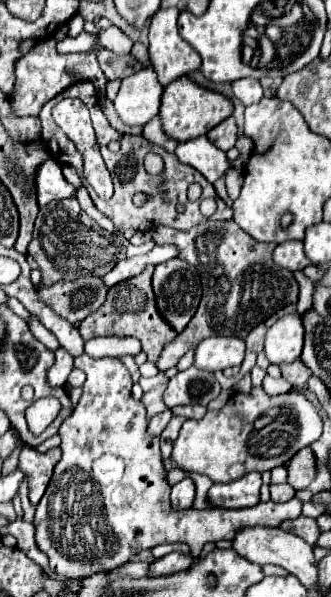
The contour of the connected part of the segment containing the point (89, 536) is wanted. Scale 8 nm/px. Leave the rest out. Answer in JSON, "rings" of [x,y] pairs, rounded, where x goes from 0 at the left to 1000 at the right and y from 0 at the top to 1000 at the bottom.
{"rings":[[[242,593],[236,600],[224,600],[224,616],[242,616],[260,623],[260,640],[254,640],[254,660],[242,667],[242,677],[230,680],[230,687],[187,707],[181,714],[181,734],[187,734],[187,771],[169,777],[163,784],[163,794],[157,794],[157,804],[151,804],[151,814],[139,817],[139,827],[127,831],[115,851],[109,851],[109,864],[103,864],[103,878],[109,878],[109,908],[115,908],[115,918],[151,935],[151,951],[199,968],[254,968],[254,965],[272,965],[272,961],[290,961],[290,958],[332,958],[369,945],[381,945],[405,928],[429,925],[429,921],[447,921],[447,918],[465,918],[477,911],[495,911],[495,908],[562,908],[574,915],[574,928],[586,935],[598,935],[610,915],[622,908],[659,908],[659,905],[701,905],[713,898],[713,891],[737,881],[846,881],[858,871],[888,871],[906,864],[906,854],[912,854],[912,841],[888,831],[882,838],[870,841],[852,841],[852,844],[834,844],[834,841],[785,841],[761,851],[725,851],[725,854],[683,854],[683,851],[640,851],[640,854],[556,854],[556,858],[532,858],[520,854],[514,848],[514,811],[495,804],[502,797],[502,787],[495,787],[495,777],[489,777],[489,760],[483,760],[483,734],[477,730],[453,730],[441,724],[447,717],[447,704],[441,704],[441,683],[423,670],[405,670],[399,660],[393,660],[393,650],[399,650],[399,633],[381,620],[381,613],[356,603],[356,600],[302,600],[302,603],[284,603],[272,600],[266,593]]]}

